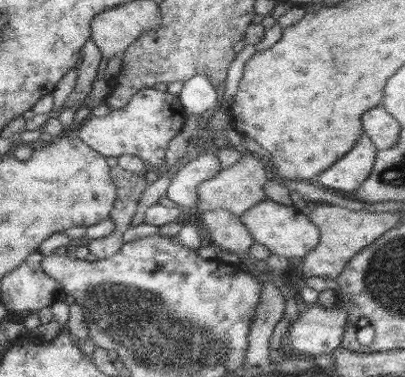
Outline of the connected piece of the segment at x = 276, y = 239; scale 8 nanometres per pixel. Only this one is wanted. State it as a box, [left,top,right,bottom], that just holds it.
[239,199,320,257]

